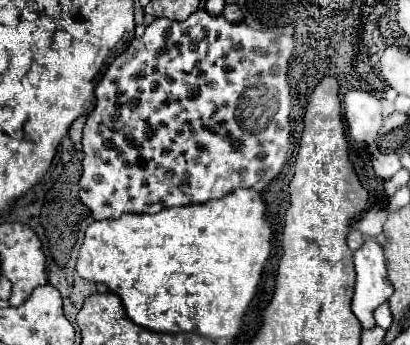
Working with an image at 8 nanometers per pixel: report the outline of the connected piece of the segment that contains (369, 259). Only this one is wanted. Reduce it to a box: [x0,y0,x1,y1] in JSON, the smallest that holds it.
[352,242,394,328]

